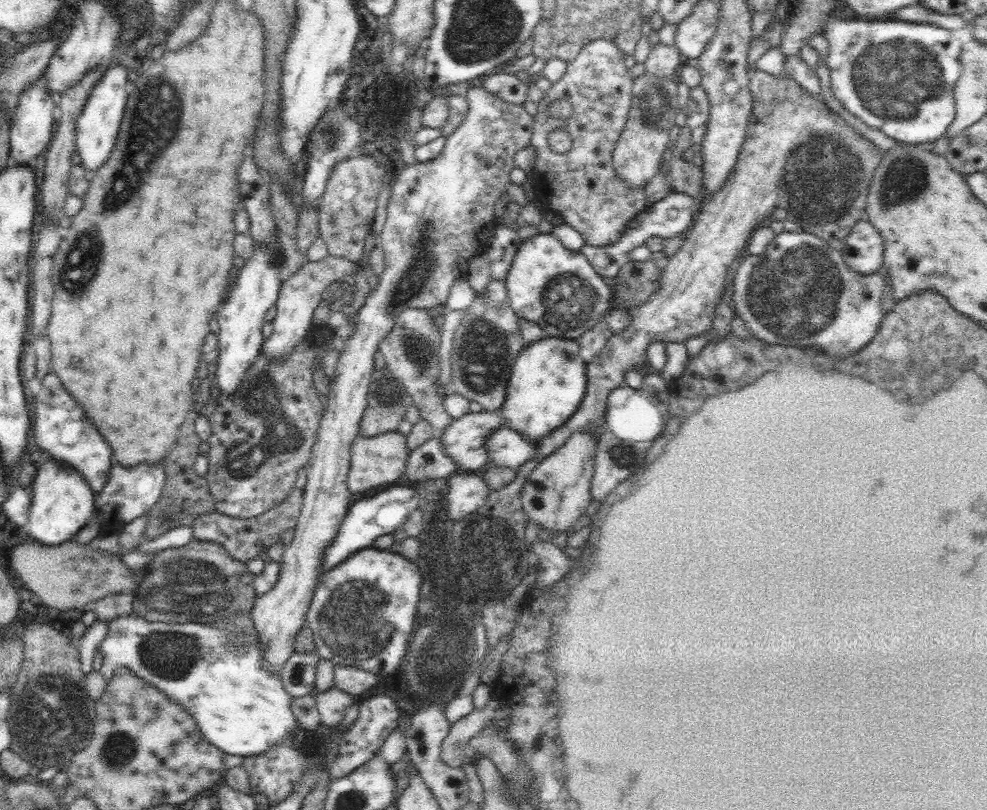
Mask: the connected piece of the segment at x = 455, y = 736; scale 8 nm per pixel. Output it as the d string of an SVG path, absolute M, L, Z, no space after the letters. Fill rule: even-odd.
M474 709L474 712L460 718L451 724L448 736L444 739L440 757L444 763L452 767L462 767L463 758L471 752L469 742L476 733L482 730L486 724L488 712L482 709Z

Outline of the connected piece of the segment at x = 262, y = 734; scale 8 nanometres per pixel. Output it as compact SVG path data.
M133 613L120 615L108 624L107 635L99 645L103 656L100 671L104 678L107 681L112 679L118 667L134 671L142 680L184 705L186 711L196 719L206 740L222 749L225 754L241 757L266 754L266 750L272 750L274 746L278 746L278 742L284 742L296 728L300 729L300 723L290 707L294 697L284 689L281 675L270 671L262 659L264 649L250 613L232 613L214 623L150 622Z

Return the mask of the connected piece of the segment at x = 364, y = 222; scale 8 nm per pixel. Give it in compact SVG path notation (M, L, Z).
M369 154L353 155L332 167L318 206L319 234L330 255L346 257L355 263L363 258L366 238L372 233L378 194L387 178L382 166L378 166L378 162L374 164L374 158L370 158Z

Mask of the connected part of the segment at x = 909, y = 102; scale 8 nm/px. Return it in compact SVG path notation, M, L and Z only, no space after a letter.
M833 15L831 18L826 18L824 22L824 37L828 41L829 52L827 56L827 66L830 70L830 84L832 92L848 110L860 118L862 122L870 126L870 128L878 128L886 134L886 136L896 140L898 143L934 143L941 137L944 137L948 126L952 124L955 118L955 98L954 87L956 81L960 78L962 64L960 60L960 53L962 52L962 44L952 34L952 30L946 30L946 28L940 28L940 26L930 26L930 24L914 24L914 22L854 22L841 20Z

